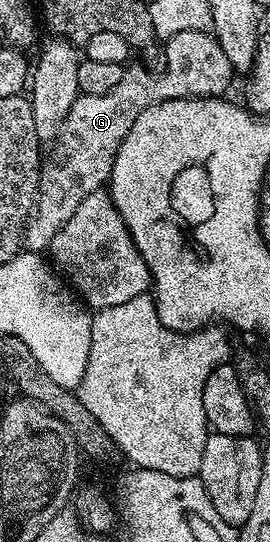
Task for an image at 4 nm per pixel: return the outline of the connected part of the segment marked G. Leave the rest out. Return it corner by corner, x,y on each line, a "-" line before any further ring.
205,30
177,32
171,38
166,39
161,46
161,61
154,68
148,68
139,60
133,62
124,65
121,81
118,82
117,88
113,88
113,92
105,92
105,96
80,94
73,100
72,107
69,108
68,115
65,116
60,126
59,134
50,143
51,162
44,161
39,171
39,184
37,197
33,202
33,213
25,223
25,246
28,251
46,251
51,241
57,236
59,229
69,220
69,216
77,212
77,204
81,204
85,196
100,189
110,179
119,145
125,140
129,128
133,128
137,116
145,112
145,108
165,100
226,95
225,92
230,88
231,77
233,77
229,56
225,56
214,33

